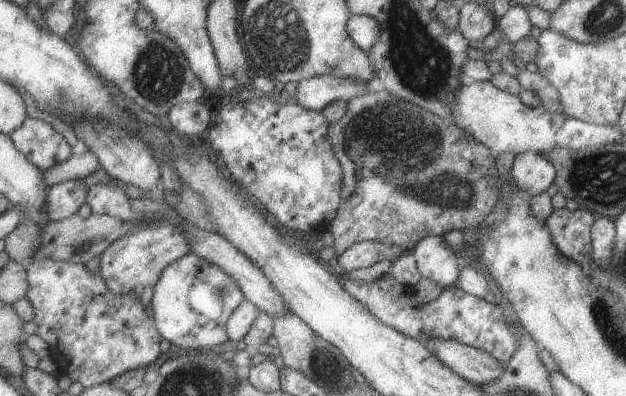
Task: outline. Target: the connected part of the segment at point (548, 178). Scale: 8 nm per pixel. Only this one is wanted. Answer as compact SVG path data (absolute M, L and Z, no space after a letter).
M534 151L518 153L510 168L510 180L528 195L544 192L555 177L555 168L542 154Z

